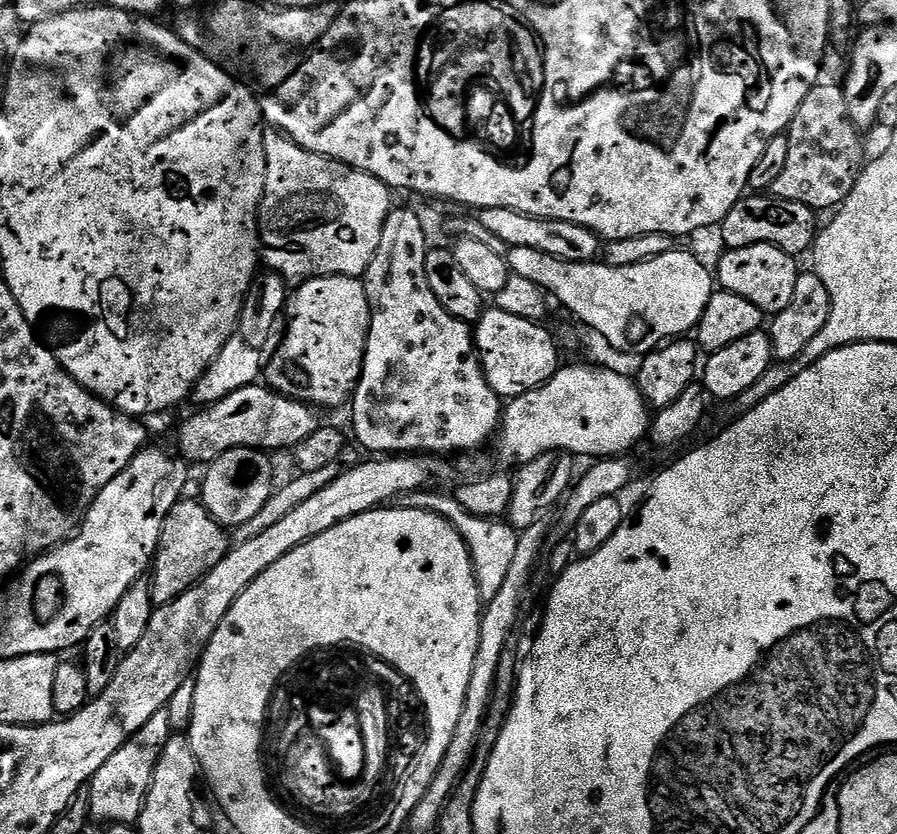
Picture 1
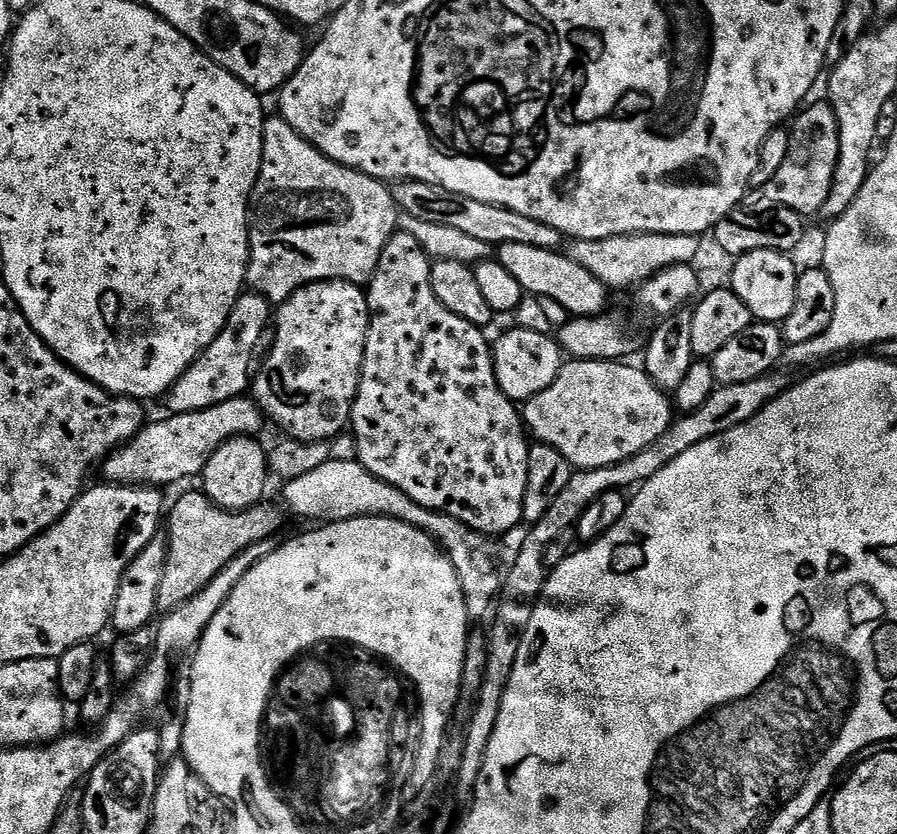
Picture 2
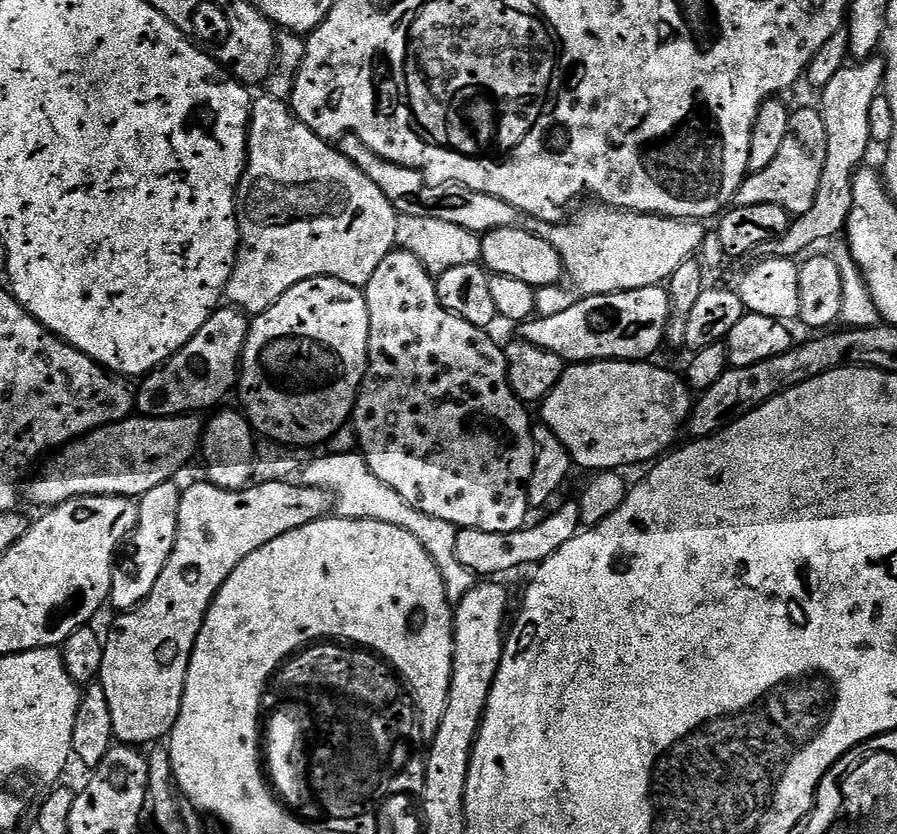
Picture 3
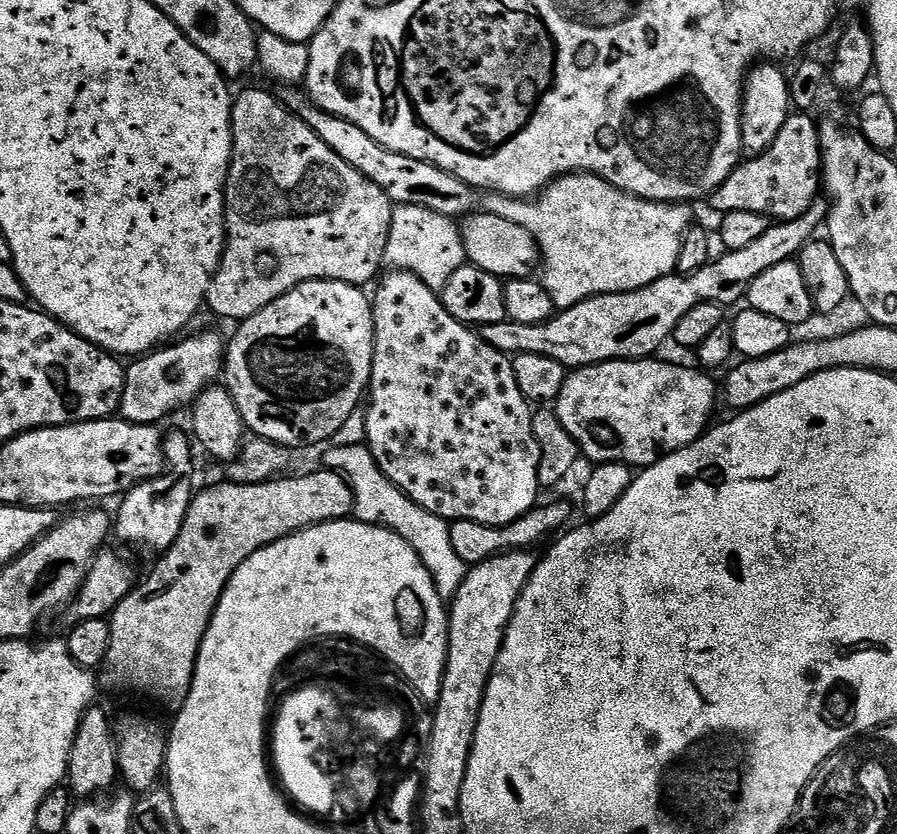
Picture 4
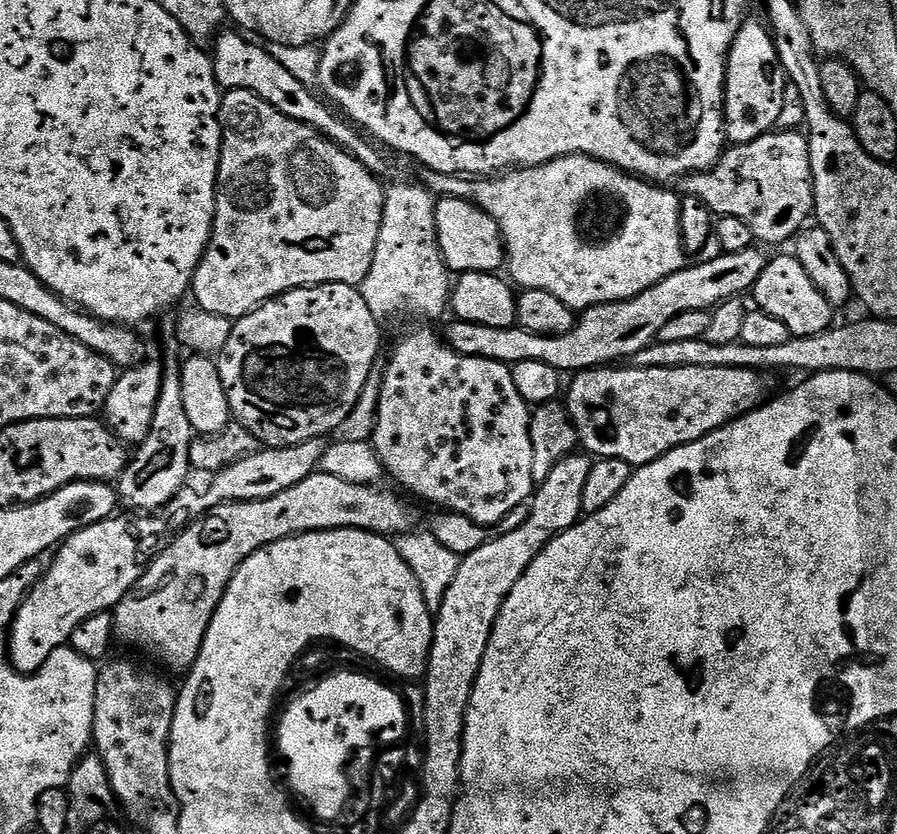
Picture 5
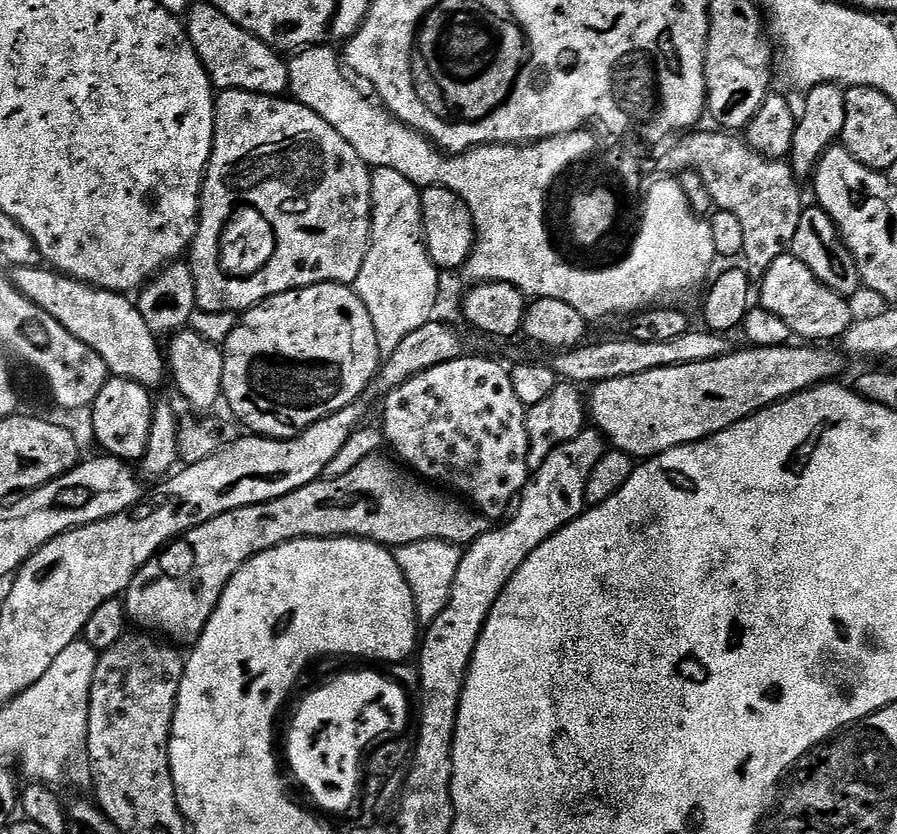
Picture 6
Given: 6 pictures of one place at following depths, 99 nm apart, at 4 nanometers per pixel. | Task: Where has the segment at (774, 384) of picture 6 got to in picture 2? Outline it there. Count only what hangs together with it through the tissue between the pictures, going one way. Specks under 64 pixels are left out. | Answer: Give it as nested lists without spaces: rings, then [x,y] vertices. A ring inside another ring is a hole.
[[[569,359],[550,387],[542,390],[542,394],[534,394],[534,398],[523,401],[522,415],[527,431],[539,443],[558,449],[572,463],[573,469],[579,470],[617,464],[646,450],[650,442],[662,438],[672,425],[674,404],[669,393],[662,391],[643,367],[631,368],[628,362],[614,360]]]

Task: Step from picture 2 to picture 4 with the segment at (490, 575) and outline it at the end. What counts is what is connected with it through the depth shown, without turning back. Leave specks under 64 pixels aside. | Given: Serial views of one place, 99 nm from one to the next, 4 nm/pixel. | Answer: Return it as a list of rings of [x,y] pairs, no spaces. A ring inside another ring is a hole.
[[[364,444],[358,446],[329,447],[324,456],[323,467],[329,472],[339,472],[352,488],[352,511],[355,519],[364,524],[377,524],[379,528],[388,528],[398,534],[422,558],[422,566],[432,575],[434,590],[438,590],[438,598],[451,602],[458,594],[458,586],[466,578],[470,567],[454,550],[452,541],[452,524],[438,514],[430,514],[422,510],[403,492],[382,474],[378,462],[374,462],[372,452]]]

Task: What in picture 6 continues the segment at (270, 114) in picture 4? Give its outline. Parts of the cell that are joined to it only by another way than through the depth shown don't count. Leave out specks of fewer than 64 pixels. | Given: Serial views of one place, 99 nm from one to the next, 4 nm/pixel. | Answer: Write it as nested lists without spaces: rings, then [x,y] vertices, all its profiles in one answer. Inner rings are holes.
[[[230,90],[229,92],[221,91],[219,95],[215,97],[215,102],[216,117],[214,118],[214,142],[212,143],[212,153],[210,154],[208,171],[204,174],[204,185],[200,188],[200,218],[196,221],[196,236],[192,240],[192,247],[190,249],[190,263],[192,265],[192,273],[194,274],[194,282],[196,283],[197,309],[202,311],[243,314],[247,312],[248,309],[256,307],[257,304],[261,304],[263,300],[268,300],[272,296],[277,296],[283,292],[291,292],[294,288],[309,288],[315,284],[326,283],[347,284],[349,286],[355,285],[356,279],[358,278],[358,270],[362,270],[362,262],[368,253],[368,239],[372,233],[372,172],[368,164],[362,162],[362,158],[358,158],[358,150],[354,150],[354,146],[350,146],[350,142],[346,142],[346,138],[342,138],[342,134],[338,134],[338,130],[334,130],[334,126],[330,126],[330,122],[318,118],[318,114],[314,114],[314,110],[302,106],[291,98],[263,96],[262,94],[254,94],[246,90]]]

